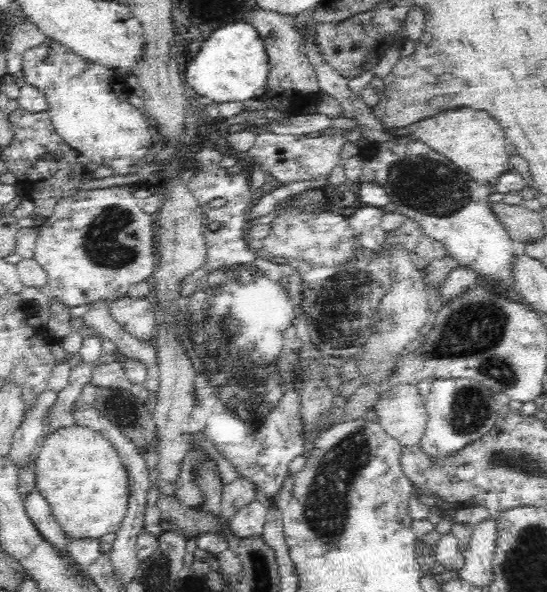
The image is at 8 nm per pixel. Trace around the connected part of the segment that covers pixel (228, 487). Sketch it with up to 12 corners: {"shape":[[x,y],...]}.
{"shape":[[246,477],[223,484],[218,514],[230,519],[259,499],[259,487]]}

